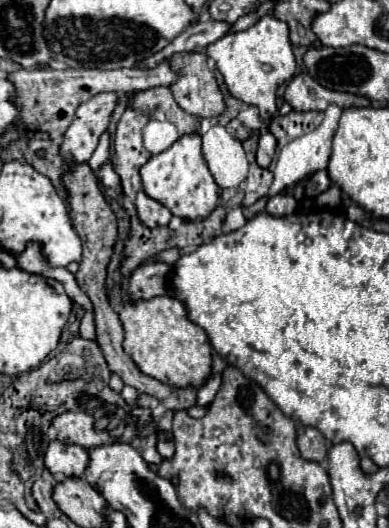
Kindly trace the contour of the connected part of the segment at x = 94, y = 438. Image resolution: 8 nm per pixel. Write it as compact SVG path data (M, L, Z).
M69 410L53 418L57 440L63 444L79 444L83 448L95 448L109 442L109 432L95 430L95 418L83 410Z

